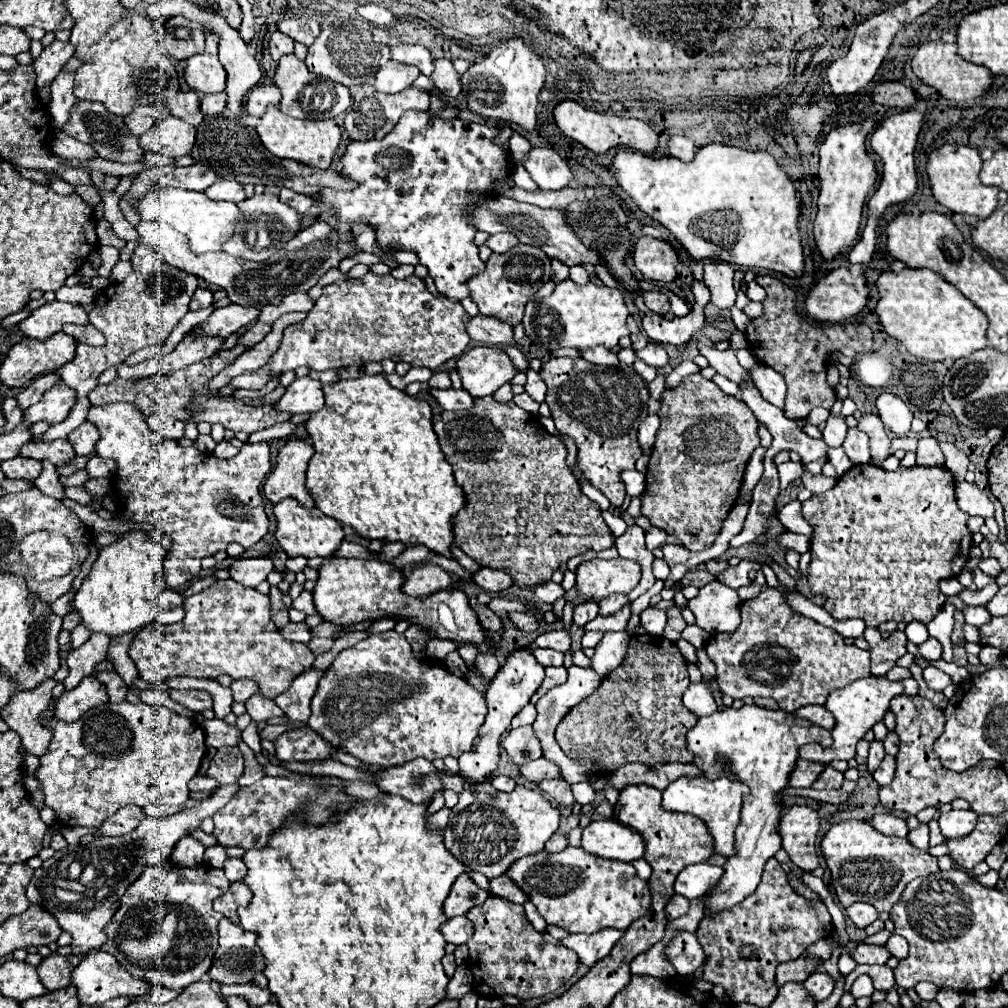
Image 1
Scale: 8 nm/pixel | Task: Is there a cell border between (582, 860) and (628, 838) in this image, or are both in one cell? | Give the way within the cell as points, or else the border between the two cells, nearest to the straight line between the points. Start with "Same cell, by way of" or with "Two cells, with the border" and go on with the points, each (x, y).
Two cells, with the border (581, 846), (592, 855), (604, 857), (604, 859), (613, 859), (616, 861), (633, 864)

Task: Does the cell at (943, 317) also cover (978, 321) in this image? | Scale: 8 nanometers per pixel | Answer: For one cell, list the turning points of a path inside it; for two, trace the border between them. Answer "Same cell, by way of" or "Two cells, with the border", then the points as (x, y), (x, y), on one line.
Same cell, by way of (960, 328)

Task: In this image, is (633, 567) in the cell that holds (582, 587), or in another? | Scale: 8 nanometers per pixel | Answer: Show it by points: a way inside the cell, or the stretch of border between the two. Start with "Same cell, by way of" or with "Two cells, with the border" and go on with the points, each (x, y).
Same cell, by way of (619, 566)

